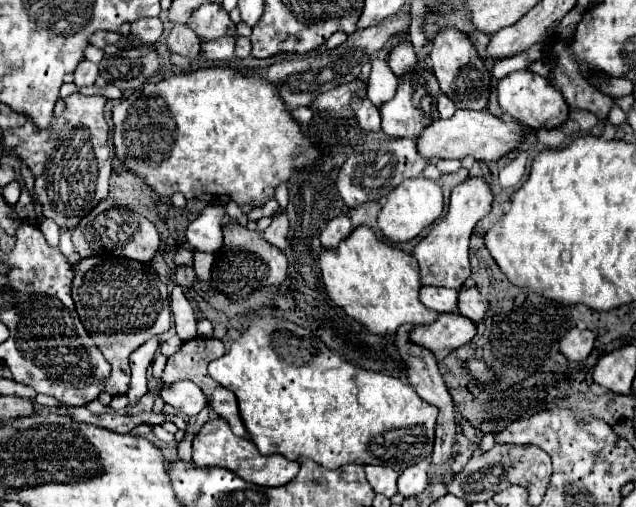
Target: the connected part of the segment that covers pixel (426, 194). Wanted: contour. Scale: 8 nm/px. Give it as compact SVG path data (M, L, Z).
M417 176L417 178L407 178L403 180L397 188L391 190L387 202L383 204L379 216L377 216L377 226L381 230L381 234L385 238L389 238L391 242L407 242L415 236L421 234L423 228L427 228L429 224L433 224L441 212L443 212L443 194L437 182L425 178L425 176Z

